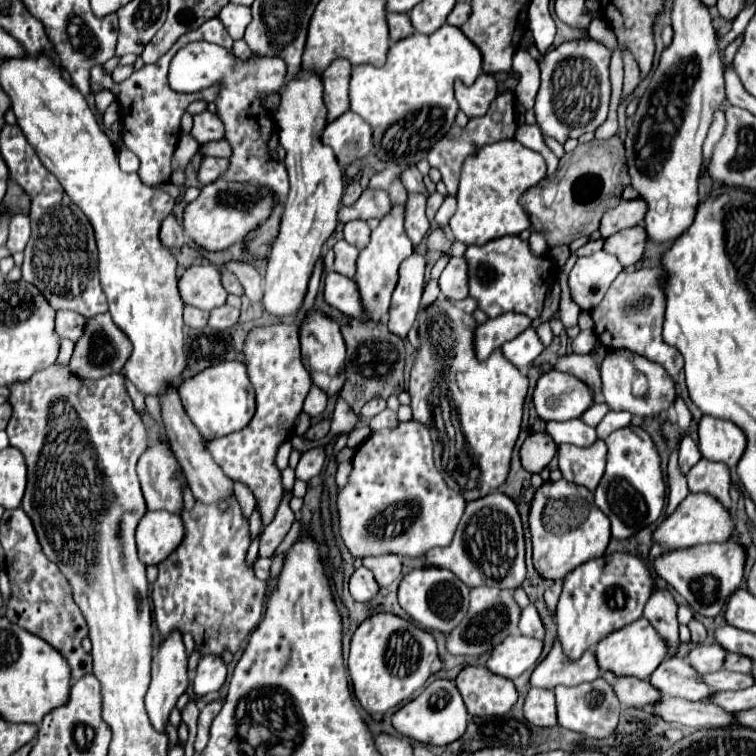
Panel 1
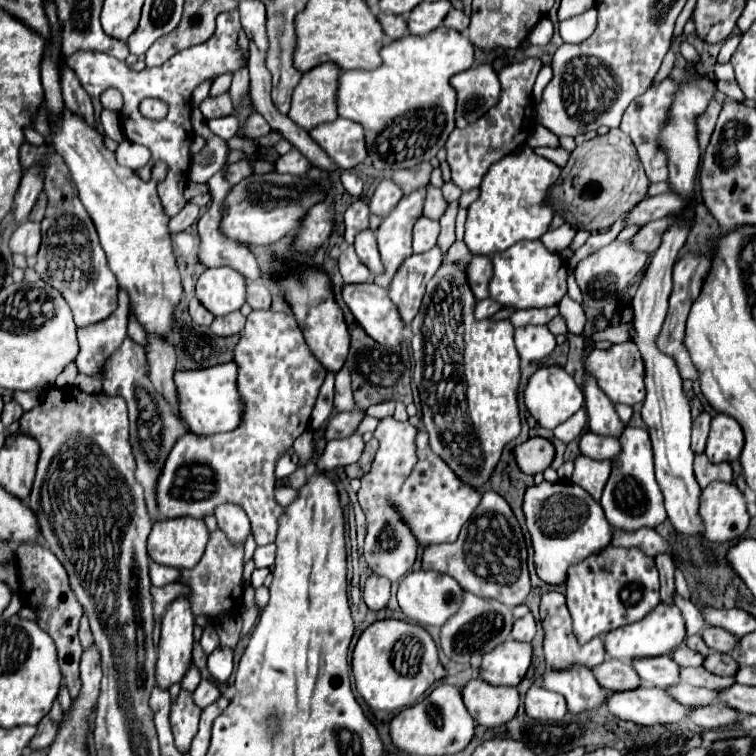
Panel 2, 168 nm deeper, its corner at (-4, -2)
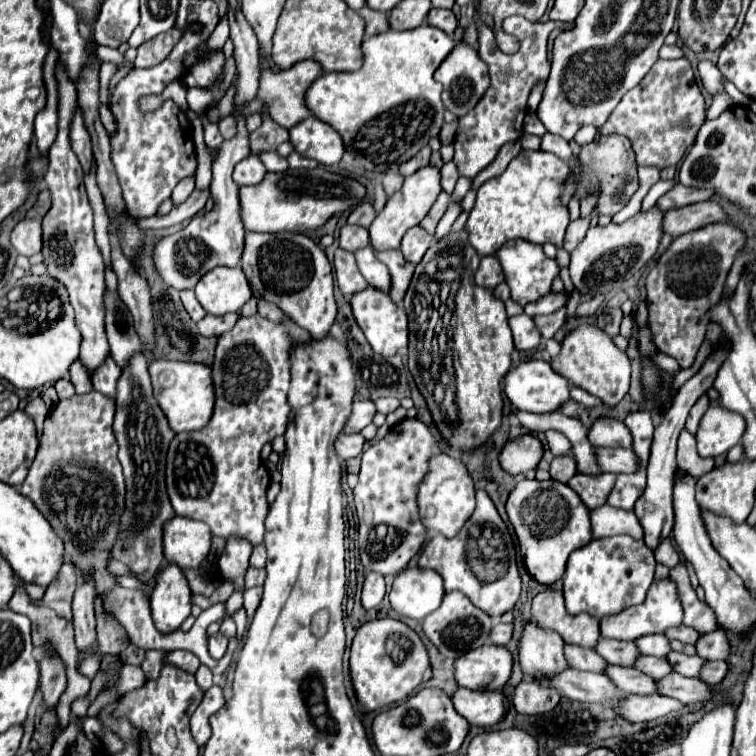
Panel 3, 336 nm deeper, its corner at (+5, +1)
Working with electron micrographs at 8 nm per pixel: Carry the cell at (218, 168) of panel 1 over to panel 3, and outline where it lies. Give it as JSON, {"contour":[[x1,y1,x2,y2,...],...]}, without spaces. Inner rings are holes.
{"contour":[[250,155,234,167,234,181,240,187,242,185,256,185,264,179,264,175,266,175,266,167,258,155]]}

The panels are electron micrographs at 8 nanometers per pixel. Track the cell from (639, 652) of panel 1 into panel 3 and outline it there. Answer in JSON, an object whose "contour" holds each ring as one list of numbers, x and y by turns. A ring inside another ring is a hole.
{"contour":[[656,579,644,603,628,607,628,611,620,611,620,615,608,615,608,619,600,619,600,635,620,641,636,641,640,635,664,633,668,627,676,627,680,623,682,623,682,603,676,591,676,583,672,583,672,579,660,579,660,581]]}

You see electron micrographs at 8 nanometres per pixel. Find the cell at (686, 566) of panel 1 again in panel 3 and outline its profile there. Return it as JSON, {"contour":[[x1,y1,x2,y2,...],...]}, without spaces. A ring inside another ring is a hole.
{"contour":[[602,505,590,511,592,521,592,537,612,537,612,535,630,535,634,539,644,537,644,529,636,519,634,511,620,511,616,507]]}

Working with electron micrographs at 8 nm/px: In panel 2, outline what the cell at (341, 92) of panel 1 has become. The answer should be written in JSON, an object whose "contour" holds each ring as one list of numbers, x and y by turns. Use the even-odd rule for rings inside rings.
{"contour":[[333,62,305,72,293,92,289,118,307,132,319,124,337,120,337,78,341,68]]}

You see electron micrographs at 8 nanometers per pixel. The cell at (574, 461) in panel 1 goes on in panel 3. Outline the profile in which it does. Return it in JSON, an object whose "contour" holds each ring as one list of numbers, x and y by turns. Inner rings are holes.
{"contour":[[576,473,568,481,568,487,572,487,578,493,578,497,582,499,582,503,586,507,596,509,606,503,608,491,612,491,614,481,616,481,616,475,612,475,612,473,602,473,598,477,588,477,588,475]]}

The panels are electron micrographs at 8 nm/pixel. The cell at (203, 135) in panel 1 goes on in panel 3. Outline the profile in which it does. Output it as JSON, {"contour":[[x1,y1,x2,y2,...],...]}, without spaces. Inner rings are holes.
{"contour":[[228,115,220,121,220,133,224,135,224,139,232,139,236,135,236,119,232,115]]}

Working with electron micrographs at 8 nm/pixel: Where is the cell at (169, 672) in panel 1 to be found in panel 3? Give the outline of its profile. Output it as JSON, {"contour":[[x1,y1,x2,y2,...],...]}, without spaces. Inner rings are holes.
{"contour":[[166,563,160,569,150,593,150,605,154,625,160,633,166,635,180,629,192,607,192,591,180,567]]}

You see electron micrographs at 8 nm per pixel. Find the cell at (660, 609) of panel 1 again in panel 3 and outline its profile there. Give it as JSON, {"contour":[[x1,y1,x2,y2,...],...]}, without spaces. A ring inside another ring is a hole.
{"contour":[[714,351,702,365,702,369,682,385,682,389,678,391,672,407,666,411,668,415,664,415,662,423,658,423,656,431,654,431,654,441,652,441,652,451,650,451,650,459,648,459,648,485,644,495,636,501,636,515,640,519,640,525,644,529,644,543,650,549,656,549,658,543,662,539,666,539,672,533,672,525,674,525,674,509,672,509,672,483,674,483,674,473,676,473,676,441,678,435,686,423,686,417,690,413,690,407,698,401,700,395,704,395,714,379,716,379,716,371,720,369,720,363,724,363,724,355,720,355,720,351]]}

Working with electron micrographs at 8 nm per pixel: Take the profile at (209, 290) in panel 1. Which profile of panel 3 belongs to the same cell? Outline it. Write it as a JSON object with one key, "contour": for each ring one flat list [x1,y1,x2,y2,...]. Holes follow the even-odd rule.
{"contour":[[214,267,198,281,196,297,212,315,240,313,242,305,252,297,252,287,240,267]]}

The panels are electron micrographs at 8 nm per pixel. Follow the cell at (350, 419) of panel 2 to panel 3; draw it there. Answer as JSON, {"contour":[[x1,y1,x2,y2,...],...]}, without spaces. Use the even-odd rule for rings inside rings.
{"contour":[[354,401,352,417,348,419,344,433,360,433,366,425,372,423,376,415,376,405,372,401]]}

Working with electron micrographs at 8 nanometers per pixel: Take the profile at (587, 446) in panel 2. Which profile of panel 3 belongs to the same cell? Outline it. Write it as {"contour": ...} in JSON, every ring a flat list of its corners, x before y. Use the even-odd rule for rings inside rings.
{"contour":[[598,447,598,463,606,473,634,473,638,467,636,453,632,449,606,449]]}

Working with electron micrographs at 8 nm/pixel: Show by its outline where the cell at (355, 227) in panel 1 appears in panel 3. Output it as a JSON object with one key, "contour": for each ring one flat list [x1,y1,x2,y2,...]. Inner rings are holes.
{"contour":[[364,247,364,249,356,251,356,261,358,261,362,277,368,281,370,287,376,287,384,293,388,293,392,289,392,277,388,273,388,269,384,267,384,263,380,263,374,257,372,247]]}

